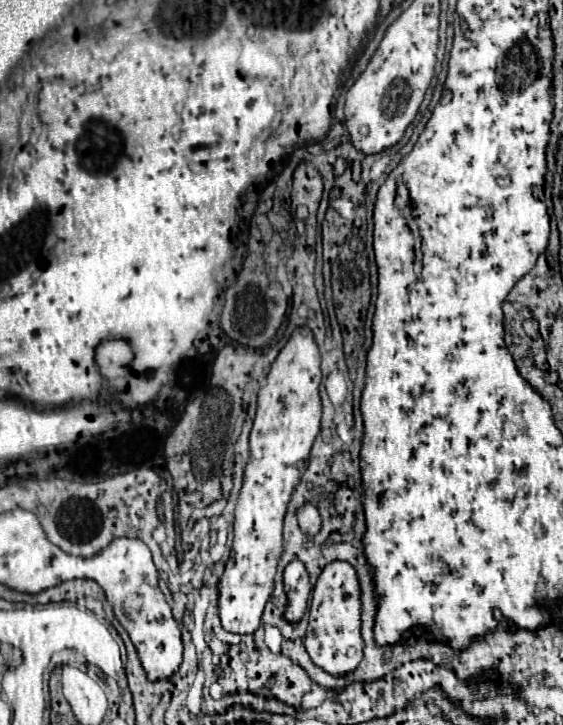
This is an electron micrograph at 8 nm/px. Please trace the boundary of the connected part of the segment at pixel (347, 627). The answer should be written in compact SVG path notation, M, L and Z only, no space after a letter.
M347 561L329 563L313 589L311 615L307 627L307 651L315 665L329 673L353 671L363 659L363 637L361 637L361 589L359 579Z

